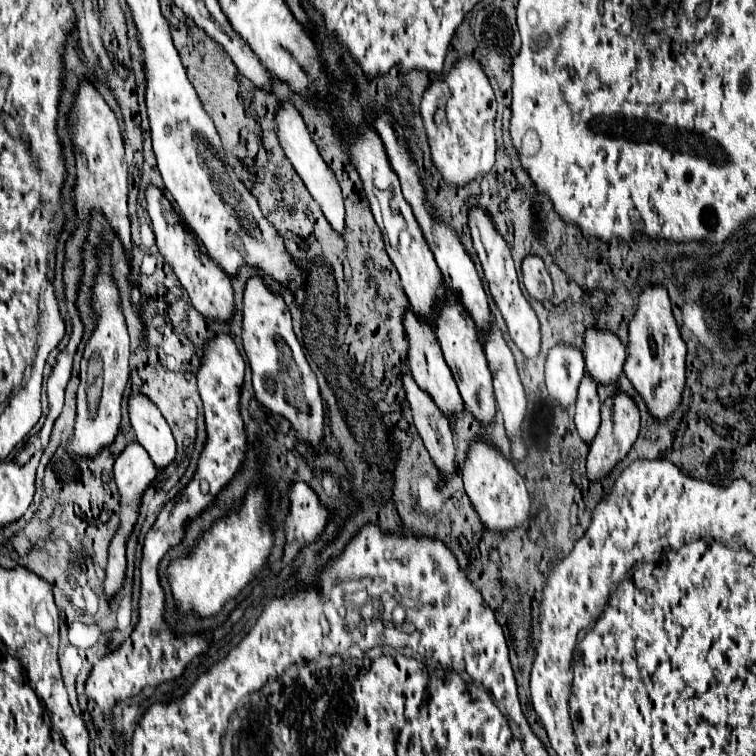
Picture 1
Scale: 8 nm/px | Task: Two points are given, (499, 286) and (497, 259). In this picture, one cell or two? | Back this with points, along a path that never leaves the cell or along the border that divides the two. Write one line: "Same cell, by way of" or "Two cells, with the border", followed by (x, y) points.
Same cell, by way of (498, 273)

